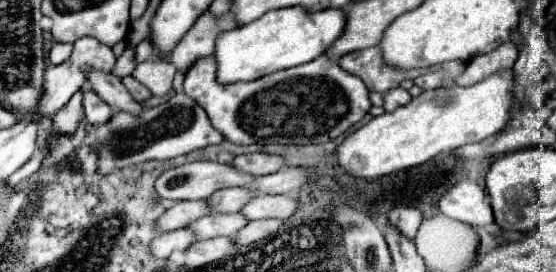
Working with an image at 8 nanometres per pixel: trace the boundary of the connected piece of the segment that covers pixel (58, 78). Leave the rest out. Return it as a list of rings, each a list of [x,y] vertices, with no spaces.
[[[84,36],[80,40],[74,42],[74,50],[72,50],[72,56],[68,60],[64,60],[62,64],[54,66],[54,64],[48,64],[46,68],[46,74],[44,74],[44,96],[42,96],[42,104],[40,104],[40,110],[42,114],[56,114],[60,108],[66,106],[66,102],[72,98],[74,92],[78,92],[82,88],[82,84],[86,82],[88,78],[88,70],[102,70],[102,72],[110,72],[112,66],[116,62],[116,56],[112,52],[110,46],[102,44],[100,40],[92,38],[92,36]]]

